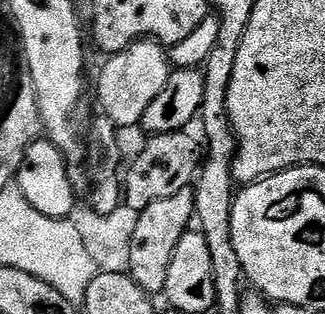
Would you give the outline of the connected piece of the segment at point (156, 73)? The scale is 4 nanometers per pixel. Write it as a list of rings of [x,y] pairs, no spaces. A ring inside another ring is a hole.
[[[154,39],[134,41],[128,49],[110,54],[103,70],[99,73],[99,105],[102,116],[110,119],[111,124],[120,130],[131,129],[142,122],[149,103],[157,99],[161,87],[171,78],[173,68],[169,53],[160,42]],[[123,128],[123,129],[122,129]]]

